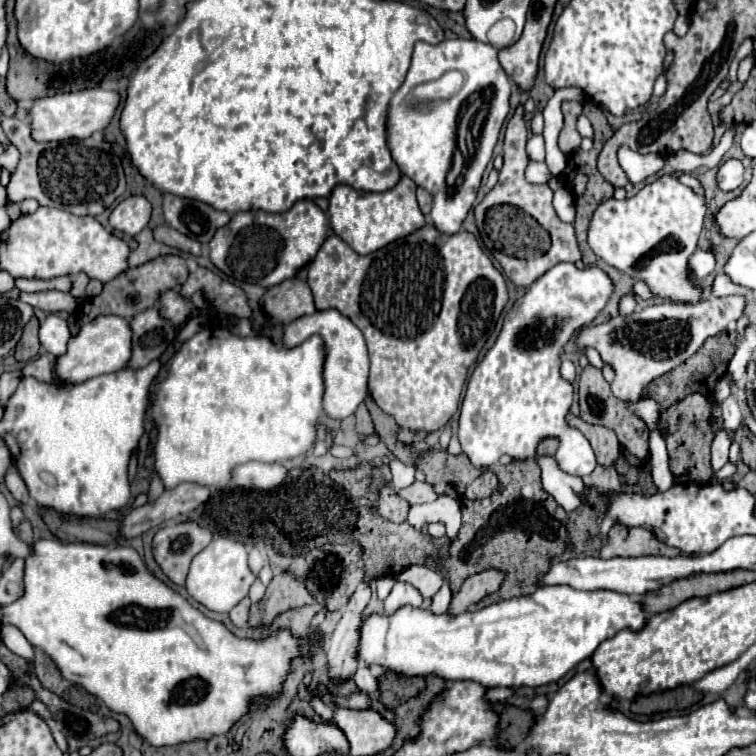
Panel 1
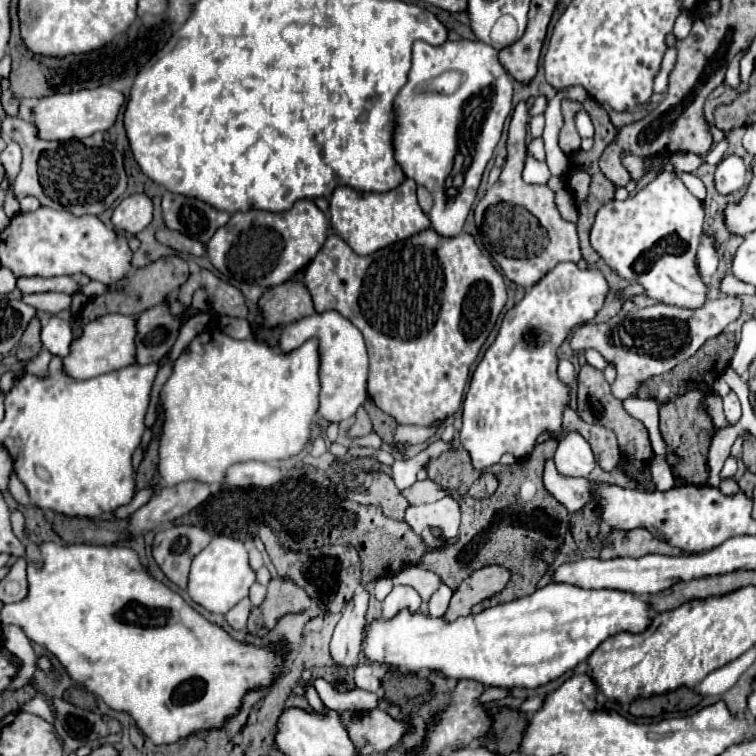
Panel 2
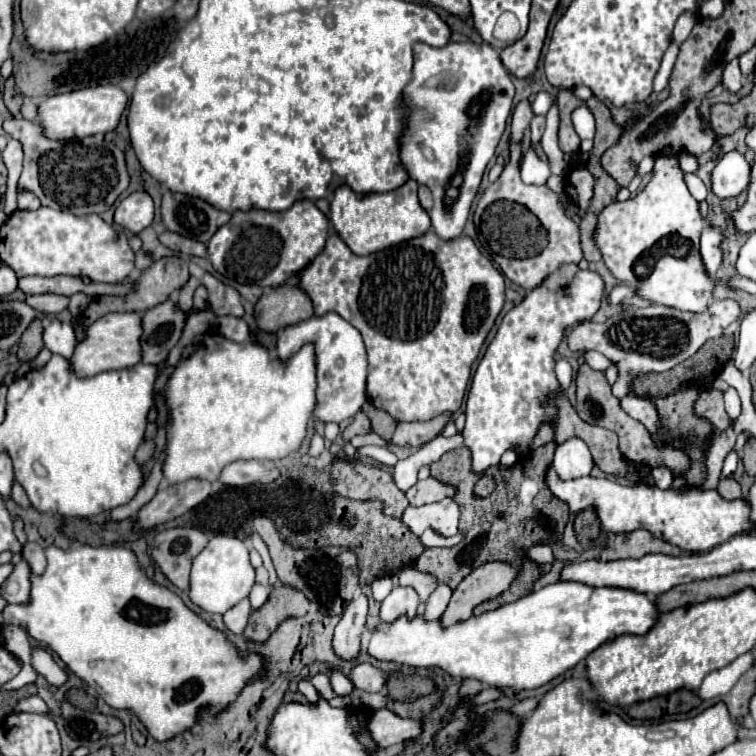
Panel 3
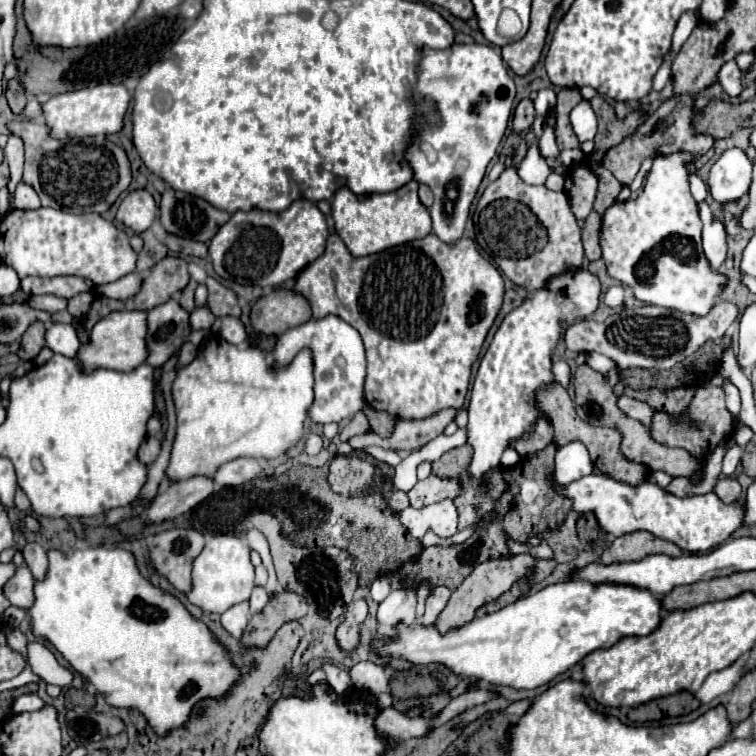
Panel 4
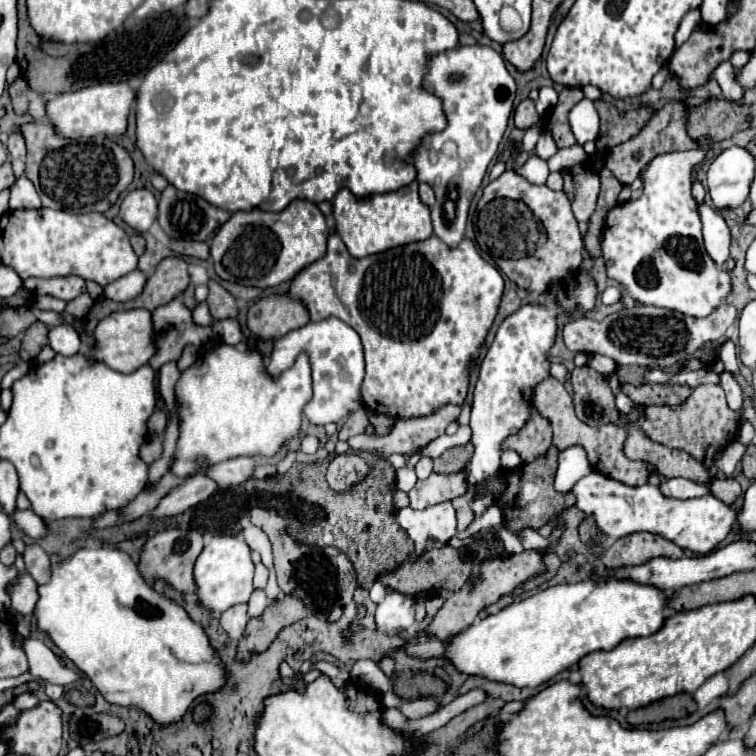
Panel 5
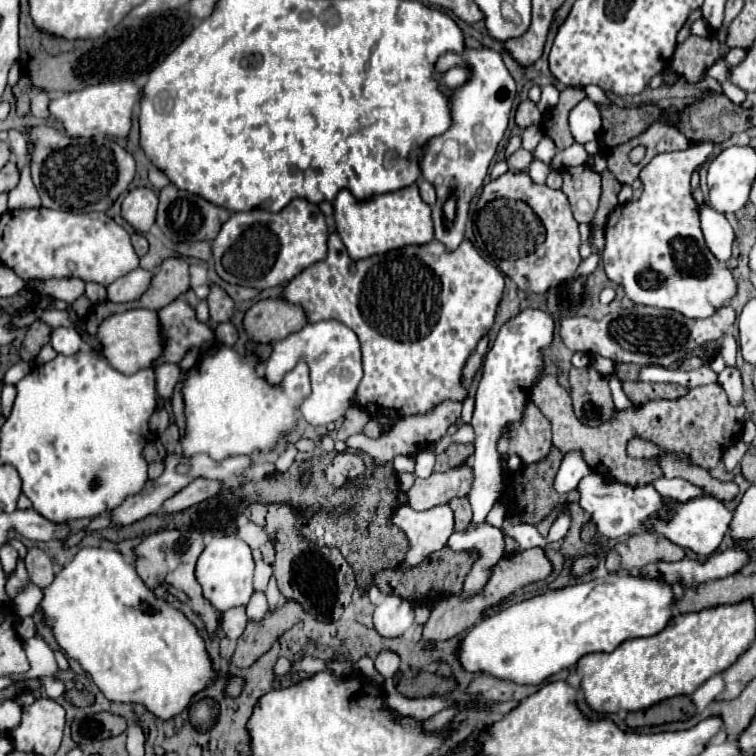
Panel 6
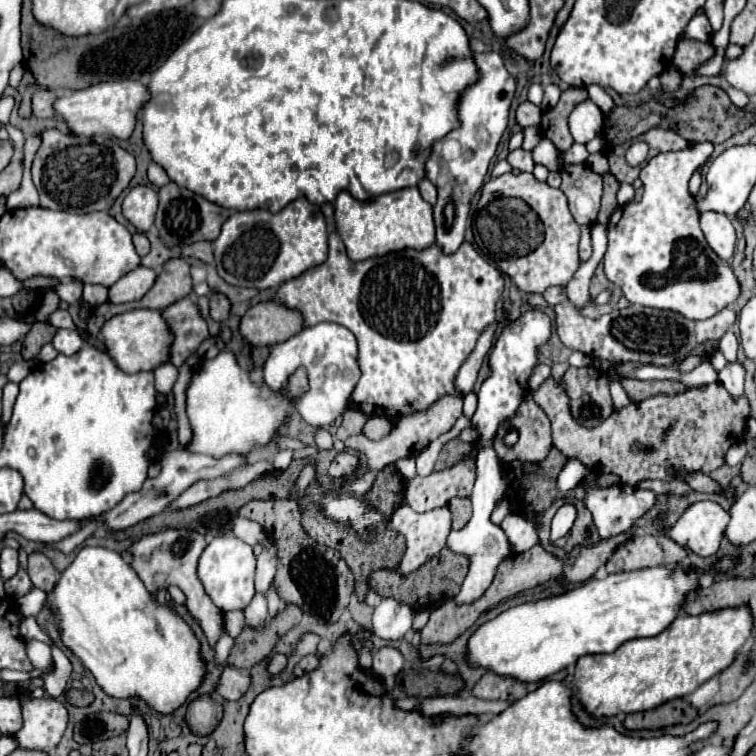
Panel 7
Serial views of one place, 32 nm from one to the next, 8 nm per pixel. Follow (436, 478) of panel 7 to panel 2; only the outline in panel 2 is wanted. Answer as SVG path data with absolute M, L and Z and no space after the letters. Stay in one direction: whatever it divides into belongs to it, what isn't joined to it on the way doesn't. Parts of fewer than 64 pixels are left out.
M422 480L422 482L416 482L412 484L410 488L402 490L400 492L410 504L426 504L426 502L436 502L440 500L442 496L446 496L448 492L446 490L438 490L438 486L430 480Z

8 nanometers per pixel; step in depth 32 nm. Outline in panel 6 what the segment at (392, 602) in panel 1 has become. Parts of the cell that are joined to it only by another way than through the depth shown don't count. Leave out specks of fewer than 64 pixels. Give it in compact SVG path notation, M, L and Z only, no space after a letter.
M386 596L374 612L374 628L386 638L402 636L414 622L412 600L400 596Z

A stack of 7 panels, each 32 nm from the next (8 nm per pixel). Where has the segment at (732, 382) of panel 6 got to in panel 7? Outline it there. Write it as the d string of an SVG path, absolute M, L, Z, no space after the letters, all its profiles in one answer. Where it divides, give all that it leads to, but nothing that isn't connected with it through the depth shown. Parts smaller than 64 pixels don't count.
M740 362L726 364L726 368L718 374L718 380L734 400L738 400L744 394L744 368Z

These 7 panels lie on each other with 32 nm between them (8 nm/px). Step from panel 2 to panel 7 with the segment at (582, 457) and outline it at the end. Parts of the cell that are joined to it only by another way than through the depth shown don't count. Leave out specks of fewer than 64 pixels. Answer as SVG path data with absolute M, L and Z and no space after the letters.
M566 458L564 466L562 466L560 474L558 474L558 480L556 480L556 488L560 492L568 492L568 490L576 488L588 472L590 470L578 458Z

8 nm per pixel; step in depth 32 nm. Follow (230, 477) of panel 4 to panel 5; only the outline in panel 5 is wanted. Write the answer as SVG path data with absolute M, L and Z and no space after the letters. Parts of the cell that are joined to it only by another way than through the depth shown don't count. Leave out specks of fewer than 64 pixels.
M240 456L240 458L232 458L232 460L212 466L206 474L220 488L230 488L230 486L238 486L238 484L244 484L246 480L250 480L254 476L256 466L258 466L258 462L254 458Z

